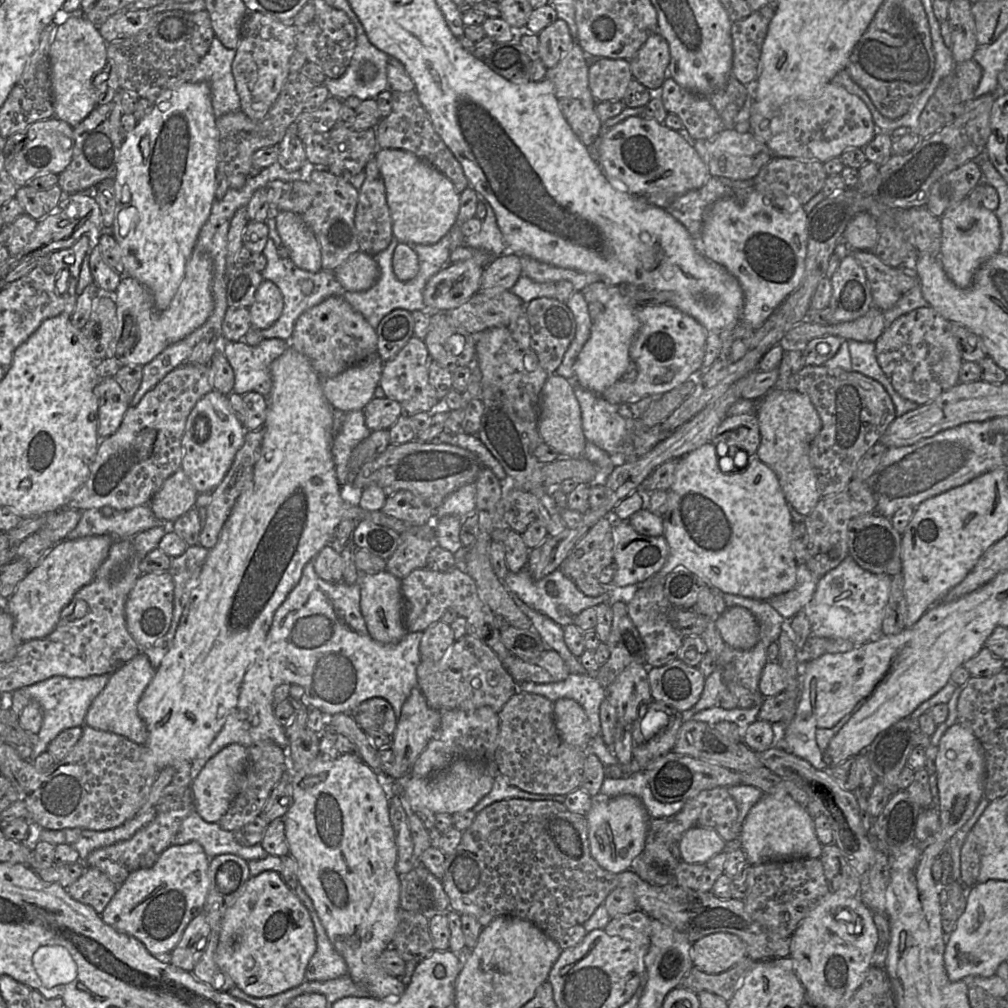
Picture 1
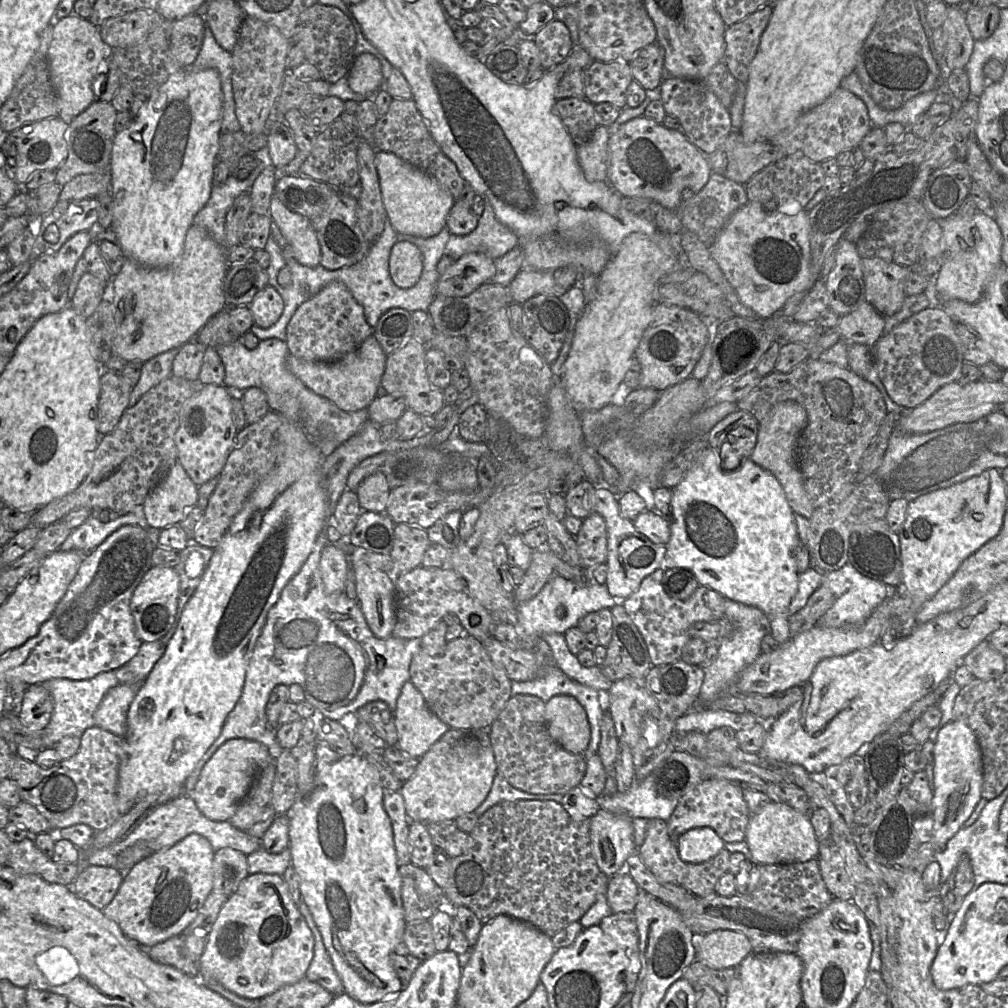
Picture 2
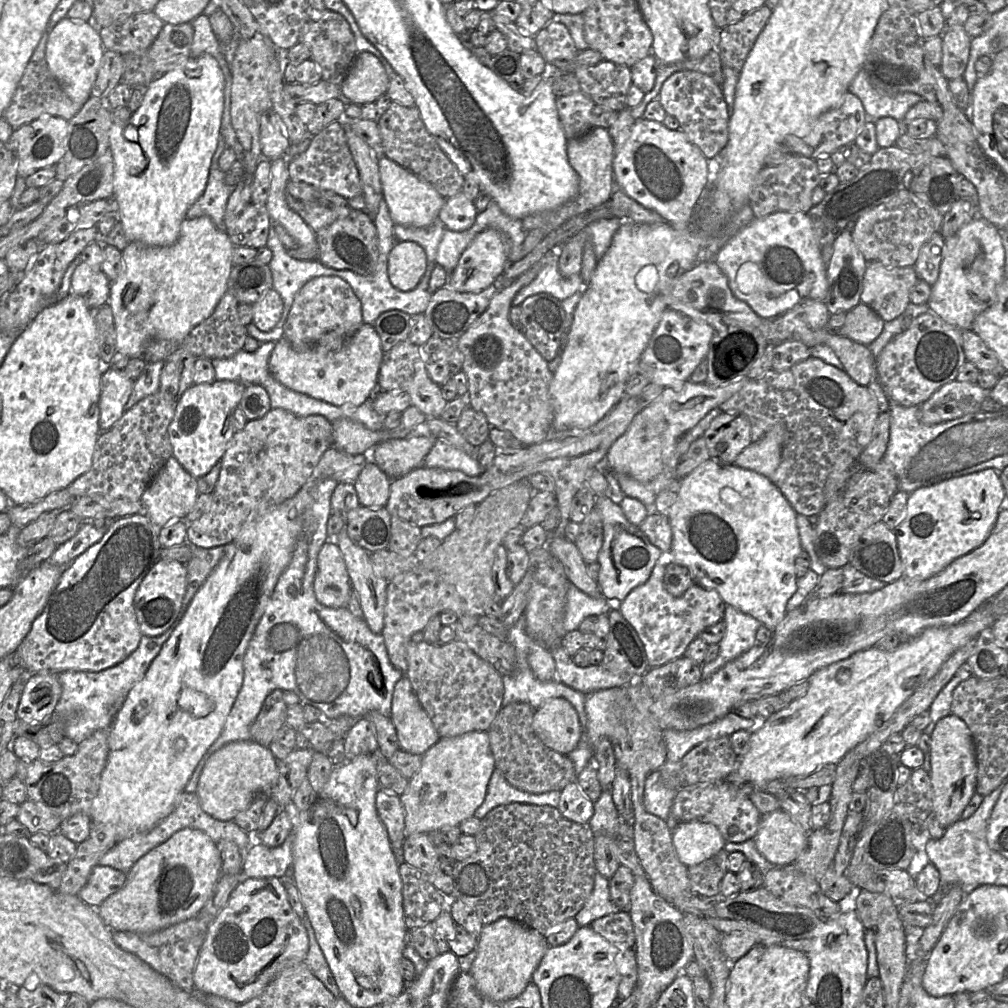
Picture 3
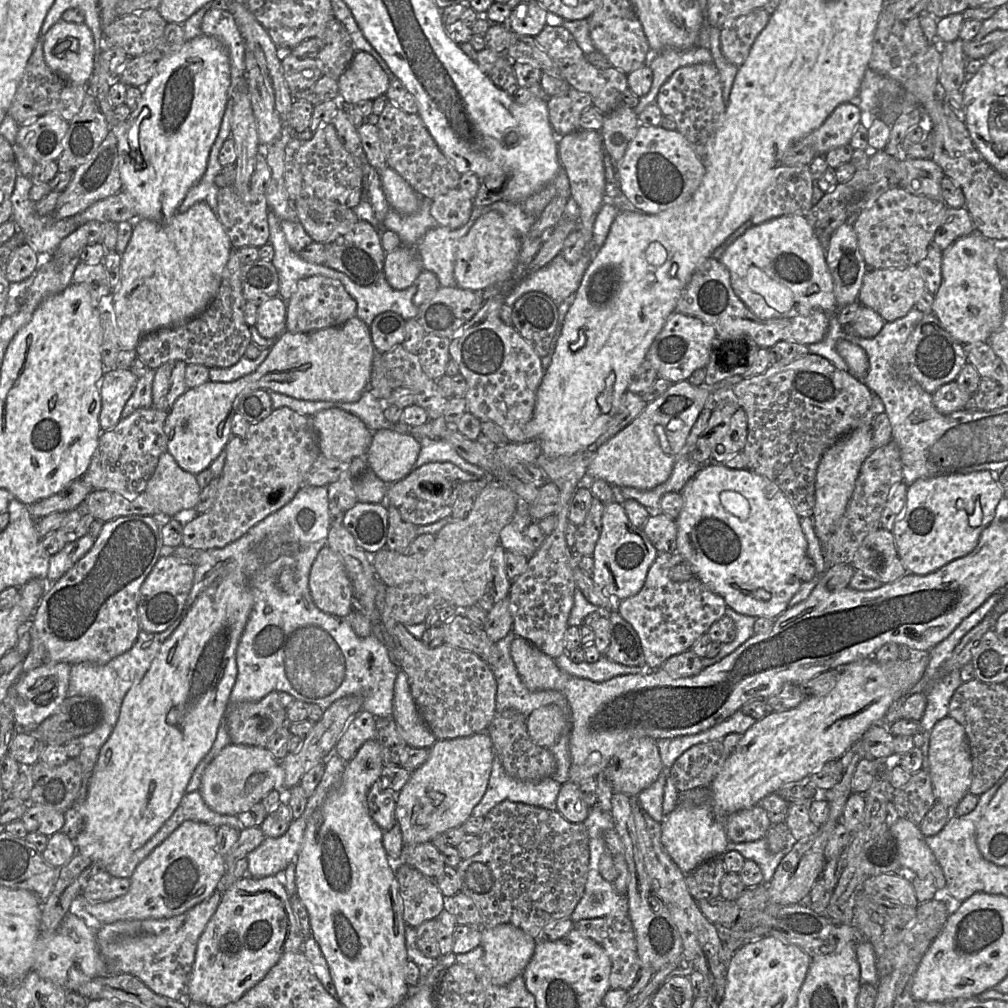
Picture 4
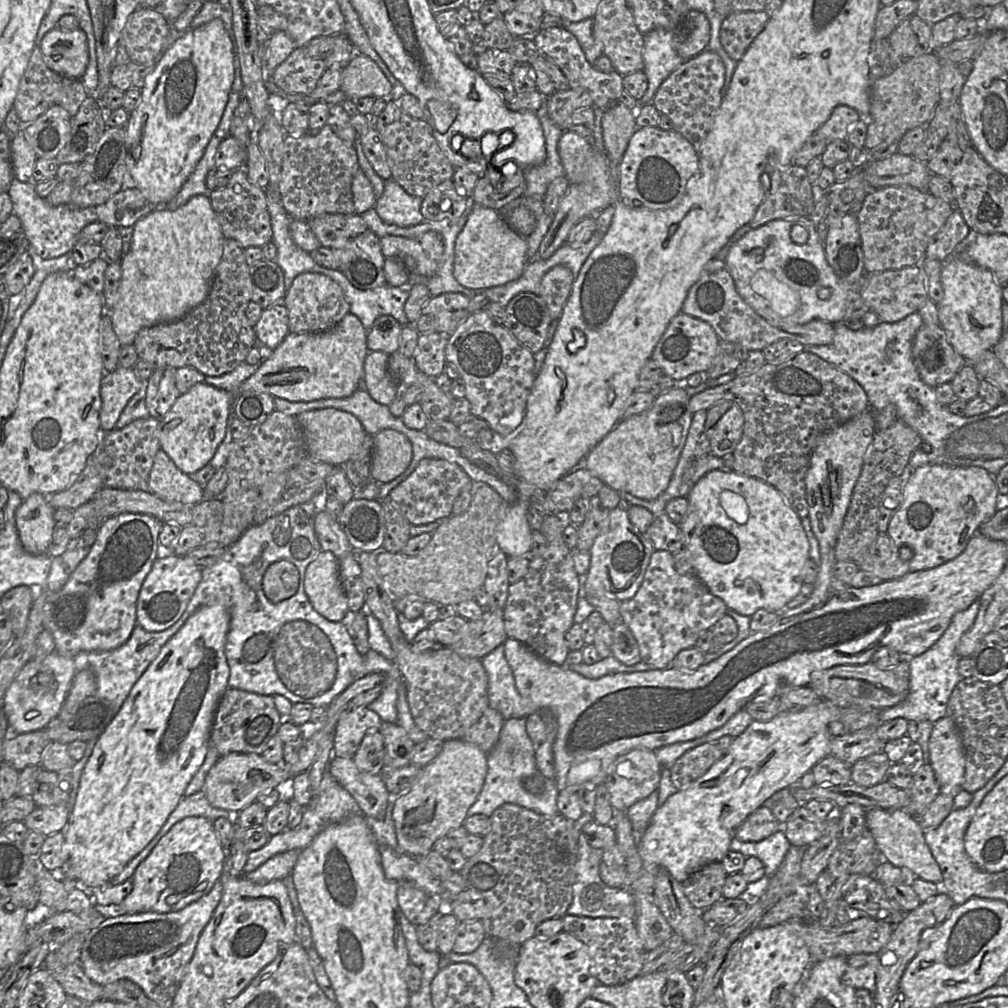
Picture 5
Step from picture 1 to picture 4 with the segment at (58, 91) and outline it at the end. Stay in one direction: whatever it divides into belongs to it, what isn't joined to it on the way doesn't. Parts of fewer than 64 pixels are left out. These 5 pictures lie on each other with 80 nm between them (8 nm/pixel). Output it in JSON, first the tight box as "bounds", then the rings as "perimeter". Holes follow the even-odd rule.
{"bounds":[43,19,95,85],"perimeter":[[[60,19],[46,33],[43,54],[49,68],[72,85],[88,84],[94,69],[95,41],[90,28],[84,24]]]}

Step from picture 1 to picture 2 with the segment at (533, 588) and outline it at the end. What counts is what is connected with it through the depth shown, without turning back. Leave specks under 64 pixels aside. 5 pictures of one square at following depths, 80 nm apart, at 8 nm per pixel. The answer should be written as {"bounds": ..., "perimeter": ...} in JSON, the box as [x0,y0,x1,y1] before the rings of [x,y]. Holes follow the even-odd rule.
{"bounds":[514,568,614,648],"perimeter":[[[585,568],[586,582],[576,584],[560,575],[553,575],[544,584],[540,592],[531,600],[516,605],[517,624],[514,628],[521,636],[535,640],[535,648],[543,636],[550,633],[563,634],[572,627],[576,627],[578,621],[590,612],[597,612],[602,608],[611,609],[614,605],[614,598],[610,595],[605,584],[598,584],[592,577],[594,568]],[[558,606],[564,606],[566,615],[559,618],[556,615]]]}

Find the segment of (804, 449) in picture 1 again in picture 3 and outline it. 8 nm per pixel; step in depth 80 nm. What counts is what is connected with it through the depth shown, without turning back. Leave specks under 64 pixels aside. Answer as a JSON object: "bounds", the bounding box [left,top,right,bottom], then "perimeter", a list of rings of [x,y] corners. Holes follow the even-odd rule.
{"bounds":[734,423,785,478],"perimeter":[[[777,423],[761,439],[746,447],[737,456],[734,465],[753,470],[767,478],[772,477],[781,462],[785,441],[785,425]]]}

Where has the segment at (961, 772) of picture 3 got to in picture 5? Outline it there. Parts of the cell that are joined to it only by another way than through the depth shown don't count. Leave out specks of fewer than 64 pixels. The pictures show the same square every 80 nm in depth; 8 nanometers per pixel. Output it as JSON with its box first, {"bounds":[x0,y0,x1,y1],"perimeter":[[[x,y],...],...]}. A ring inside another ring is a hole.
{"bounds":[929,717,965,797],"perimeter":[[[950,717],[934,723],[929,755],[939,791],[955,797],[962,790],[965,779],[965,754],[959,730]]]}

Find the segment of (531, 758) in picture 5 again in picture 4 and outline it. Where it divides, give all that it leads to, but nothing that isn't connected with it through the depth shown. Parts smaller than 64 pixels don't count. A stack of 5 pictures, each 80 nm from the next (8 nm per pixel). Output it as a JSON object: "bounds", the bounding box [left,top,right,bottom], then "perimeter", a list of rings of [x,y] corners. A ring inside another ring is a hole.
{"bounds":[471,755,561,817],"perimeter":[[[495,755],[486,792],[473,808],[471,816],[485,817],[495,806],[504,801],[556,811],[561,786],[553,778],[544,778],[538,782],[515,779],[506,773],[500,759]]]}

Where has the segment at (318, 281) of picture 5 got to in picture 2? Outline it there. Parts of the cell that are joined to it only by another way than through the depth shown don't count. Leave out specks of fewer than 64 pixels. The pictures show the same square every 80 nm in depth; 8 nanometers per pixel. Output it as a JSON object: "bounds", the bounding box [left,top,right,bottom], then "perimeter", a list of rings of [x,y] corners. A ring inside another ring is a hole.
{"bounds":[286,282,374,362],"perimeter":[[[331,282],[301,304],[287,325],[286,343],[290,355],[307,361],[332,362],[356,350],[374,329],[367,323],[364,309],[341,282]]]}

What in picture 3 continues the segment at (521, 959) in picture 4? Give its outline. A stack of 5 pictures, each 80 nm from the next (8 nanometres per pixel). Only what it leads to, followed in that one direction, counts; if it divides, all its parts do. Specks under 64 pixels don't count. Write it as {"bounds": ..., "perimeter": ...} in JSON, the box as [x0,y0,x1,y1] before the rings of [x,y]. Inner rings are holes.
{"bounds":[470,917,549,1001],"perimeter":[[[508,917],[484,925],[477,942],[477,956],[470,974],[483,999],[505,1001],[519,996],[531,982],[535,969],[549,948],[546,936]]]}

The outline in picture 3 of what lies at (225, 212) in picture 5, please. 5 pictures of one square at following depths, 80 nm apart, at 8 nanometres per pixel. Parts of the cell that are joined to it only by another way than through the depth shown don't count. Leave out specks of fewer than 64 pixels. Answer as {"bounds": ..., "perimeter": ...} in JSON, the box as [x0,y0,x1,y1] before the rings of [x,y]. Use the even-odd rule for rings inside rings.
{"bounds":[225,202,270,249],"perimeter":[[[251,202],[236,218],[228,218],[225,231],[235,247],[259,249],[267,245],[270,226],[266,206]]]}

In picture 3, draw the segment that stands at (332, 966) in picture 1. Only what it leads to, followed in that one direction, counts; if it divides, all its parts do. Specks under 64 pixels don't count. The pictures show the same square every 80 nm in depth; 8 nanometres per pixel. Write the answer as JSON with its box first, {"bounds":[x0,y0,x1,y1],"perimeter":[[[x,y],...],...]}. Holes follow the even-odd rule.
{"bounds":[302,912,341,999],"perimeter":[[[306,912],[304,918],[302,918],[302,922],[307,930],[309,938],[309,949],[304,962],[311,973],[315,975],[337,999],[341,997],[341,992],[330,970],[324,953],[317,942],[314,929],[309,918],[306,916]]]}

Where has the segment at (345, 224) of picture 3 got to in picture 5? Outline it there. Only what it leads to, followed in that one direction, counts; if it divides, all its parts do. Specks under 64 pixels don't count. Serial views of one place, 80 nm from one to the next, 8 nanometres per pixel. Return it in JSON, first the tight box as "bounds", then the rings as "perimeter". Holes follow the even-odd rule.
{"bounds":[332,229,388,290],"perimeter":[[[370,229],[351,239],[343,248],[332,251],[337,257],[339,270],[355,287],[369,290],[388,284],[380,238]]]}

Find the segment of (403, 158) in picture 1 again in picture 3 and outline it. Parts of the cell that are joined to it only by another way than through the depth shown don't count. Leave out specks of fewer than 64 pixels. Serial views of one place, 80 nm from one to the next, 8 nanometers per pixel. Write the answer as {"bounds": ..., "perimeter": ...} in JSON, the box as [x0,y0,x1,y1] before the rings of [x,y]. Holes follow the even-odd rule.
{"bounds":[378,156,446,227],"perimeter":[[[386,156],[378,159],[378,167],[383,199],[395,224],[411,227],[427,227],[438,219],[439,212],[446,199],[431,184]]]}

